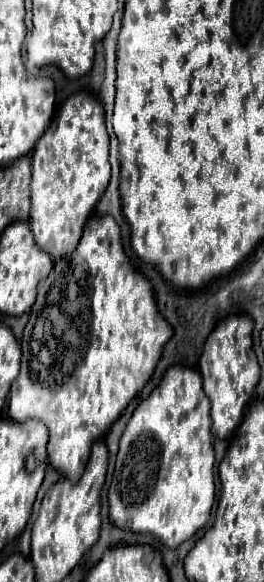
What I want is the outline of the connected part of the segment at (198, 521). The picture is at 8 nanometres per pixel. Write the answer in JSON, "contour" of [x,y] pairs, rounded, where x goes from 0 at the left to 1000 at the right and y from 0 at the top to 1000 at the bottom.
{"contour":[[[648,629],[602,663],[519,698],[481,725],[451,780],[436,794],[428,825],[413,835],[413,883],[420,893],[466,907],[595,921],[625,938],[670,942],[761,911],[799,883],[814,863],[814,821],[807,821],[807,749],[784,680],[769,680],[761,646],[746,636],[701,629]]]}

